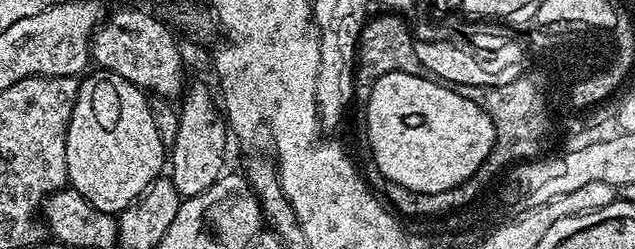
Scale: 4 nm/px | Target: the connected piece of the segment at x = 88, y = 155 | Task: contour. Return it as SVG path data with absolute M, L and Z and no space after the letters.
M96 68L85 73L80 78L76 101L72 103L66 136L66 164L71 189L77 190L94 208L116 216L131 206L154 179L161 177L163 170L160 169L166 166L166 148L162 140L158 140L158 128L145 91L109 70Z

